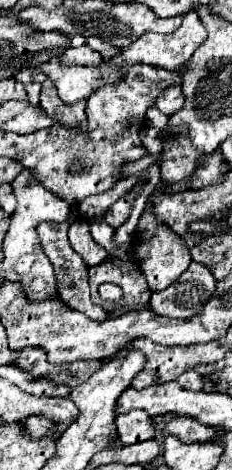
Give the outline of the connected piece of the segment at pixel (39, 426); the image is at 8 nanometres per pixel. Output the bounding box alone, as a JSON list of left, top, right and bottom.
[25,417,51,437]

